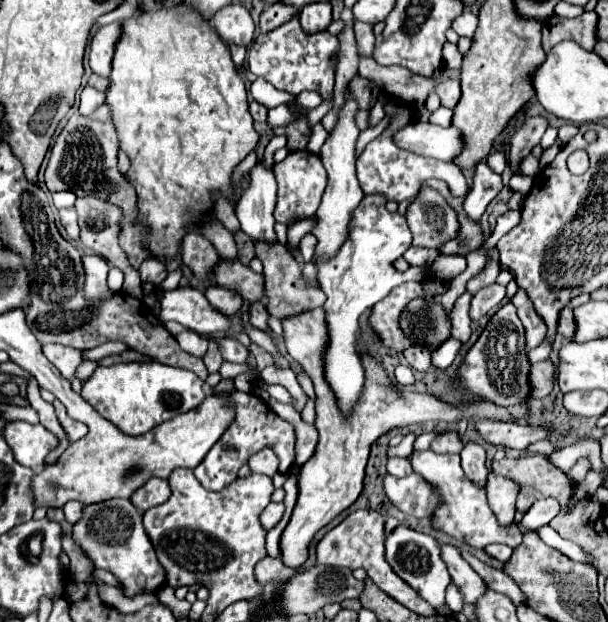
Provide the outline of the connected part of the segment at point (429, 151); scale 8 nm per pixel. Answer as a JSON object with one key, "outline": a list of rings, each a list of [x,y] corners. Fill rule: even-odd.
{"outline":[[[411,122],[411,126],[405,126],[399,130],[399,134],[395,134],[395,142],[415,154],[439,158],[445,162],[455,160],[465,146],[463,134],[455,126],[443,128],[431,122]]]}

